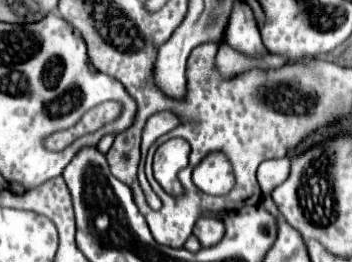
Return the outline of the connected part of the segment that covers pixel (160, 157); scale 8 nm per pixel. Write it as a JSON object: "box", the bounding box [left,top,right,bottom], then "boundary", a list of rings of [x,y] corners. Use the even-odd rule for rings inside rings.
{"box":[154,139,190,195],"boundary":[[[170,139],[154,155],[154,179],[170,195],[182,195],[184,187],[178,173],[188,165],[190,145],[184,139]]]}

